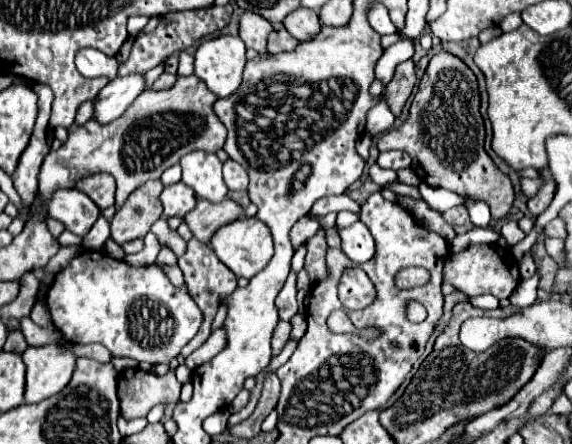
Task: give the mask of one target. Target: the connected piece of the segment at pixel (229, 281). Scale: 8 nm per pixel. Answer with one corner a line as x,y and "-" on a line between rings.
197,238
189,240
187,252
179,258
179,268
181,268
181,272
183,272
185,286
187,286
189,294
191,294
191,298
195,300
195,304
197,304
197,306
201,308
201,312
203,312
203,324
201,324
199,332
197,332
195,338
193,338
189,344
185,344
183,350
181,350
181,356
185,358
185,356
189,356
193,350
197,350
197,348
209,338
209,334
211,334
211,322
213,322
213,318
215,318
215,314
217,314
217,306
219,306
219,296
231,294
231,290
237,288
237,276
235,276
225,264
219,262
219,258
213,254
213,250
211,250
207,244
199,242

